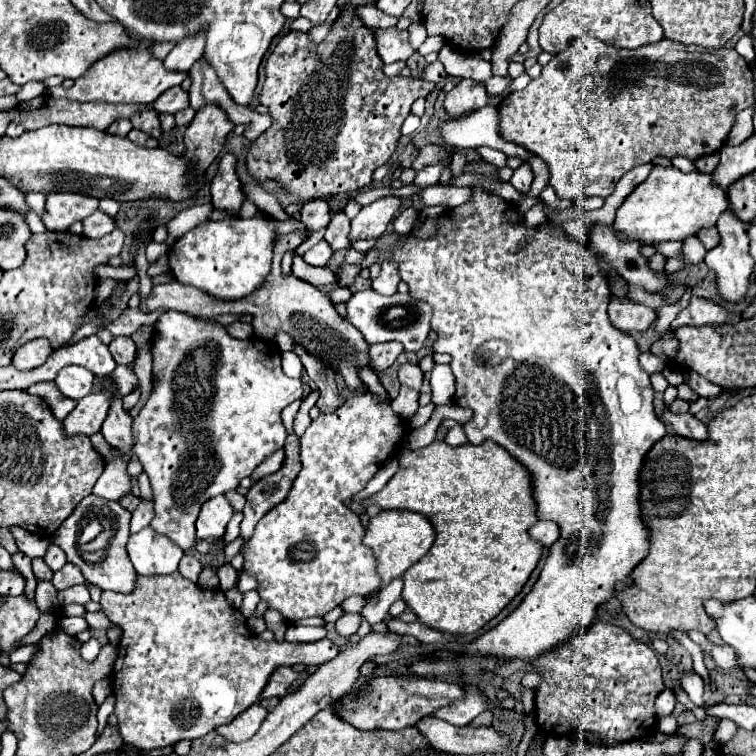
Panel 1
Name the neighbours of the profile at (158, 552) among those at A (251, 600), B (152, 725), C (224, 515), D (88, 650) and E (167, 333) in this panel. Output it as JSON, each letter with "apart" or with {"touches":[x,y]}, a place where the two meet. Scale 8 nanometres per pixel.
{"A":"apart","B":{"touches":[157,574]},"C":"apart","D":"apart","E":{"touches":[167,538]}}

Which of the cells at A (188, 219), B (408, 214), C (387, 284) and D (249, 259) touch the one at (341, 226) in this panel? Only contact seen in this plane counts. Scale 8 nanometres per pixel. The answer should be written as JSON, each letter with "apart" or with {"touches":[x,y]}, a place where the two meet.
{"A":"apart","B":"apart","C":"apart","D":"apart"}

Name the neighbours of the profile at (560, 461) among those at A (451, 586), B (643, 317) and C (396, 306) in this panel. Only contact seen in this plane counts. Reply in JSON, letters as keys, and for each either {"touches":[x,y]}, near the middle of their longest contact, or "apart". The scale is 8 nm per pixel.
{"A":{"touches":[519,462]},"B":{"touches":[612,323]},"C":{"touches":[426,303]}}

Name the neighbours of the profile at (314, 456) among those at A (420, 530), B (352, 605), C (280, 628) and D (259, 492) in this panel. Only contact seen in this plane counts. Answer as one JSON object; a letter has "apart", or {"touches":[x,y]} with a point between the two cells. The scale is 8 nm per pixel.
{"A":{"touches":[374,557]},"B":{"touches":[352,595]},"C":{"touches":[280,614]},"D":{"touches":[288,492]}}

